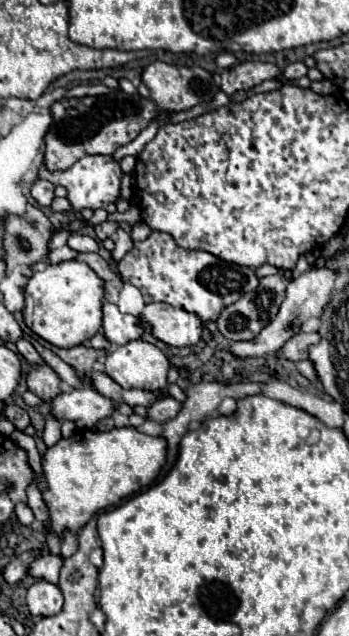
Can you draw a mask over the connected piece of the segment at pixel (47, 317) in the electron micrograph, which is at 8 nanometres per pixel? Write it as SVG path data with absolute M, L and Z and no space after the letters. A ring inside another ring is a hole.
M64 261L34 273L26 285L24 323L56 347L84 345L102 325L102 279L86 263Z

